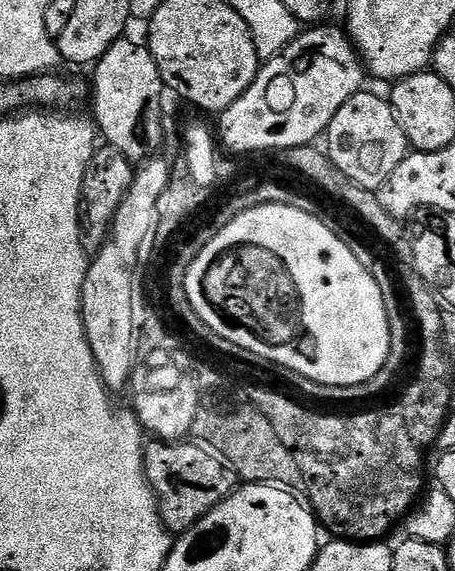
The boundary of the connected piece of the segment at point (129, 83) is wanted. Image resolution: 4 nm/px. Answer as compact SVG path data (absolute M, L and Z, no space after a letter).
M122 38L116 40L111 46L111 50L107 50L107 54L103 54L103 58L97 61L93 72L93 113L91 113L92 119L95 121L95 127L103 137L104 143L110 148L119 150L127 159L134 162L144 162L156 155L158 155L159 149L157 148L161 144L161 139L165 136L165 120L161 117L161 95L166 95L167 89L165 84L161 80L159 74L159 66L155 62L155 58L151 54L151 50L144 43L136 44L135 41L129 40L130 38Z

